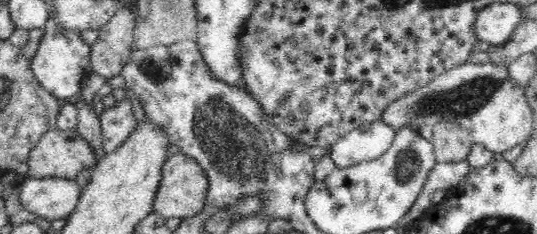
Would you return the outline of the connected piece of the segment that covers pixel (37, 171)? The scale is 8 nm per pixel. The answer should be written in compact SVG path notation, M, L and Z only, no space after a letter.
M52 129L44 133L38 144L30 151L29 169L27 177L49 178L59 177L75 180L84 169L94 169L98 164L98 153L93 149L90 141L87 141L77 129L61 130Z

